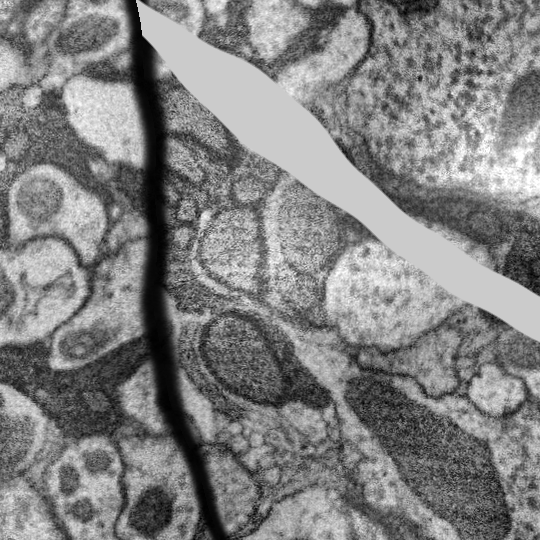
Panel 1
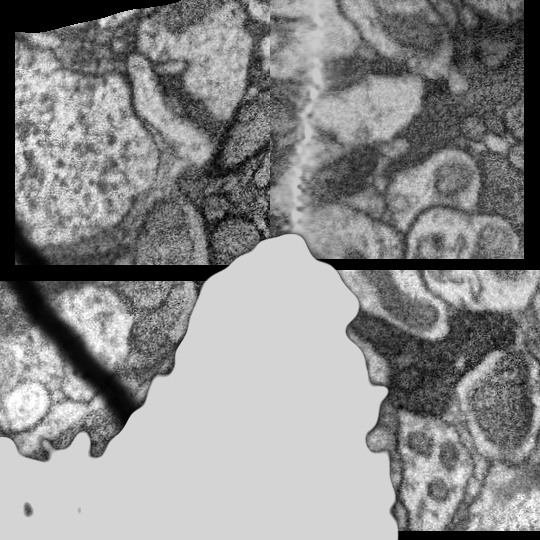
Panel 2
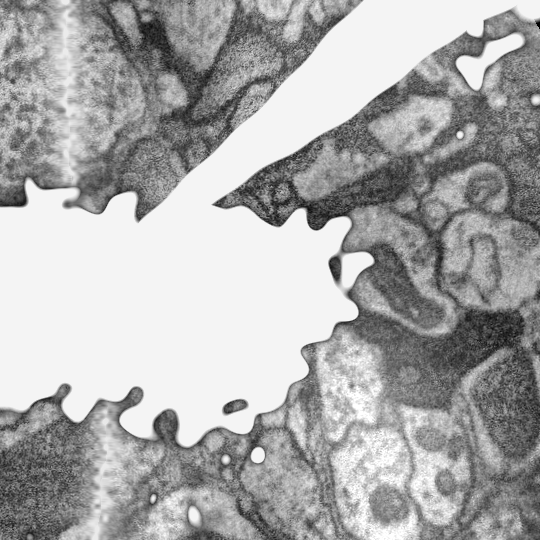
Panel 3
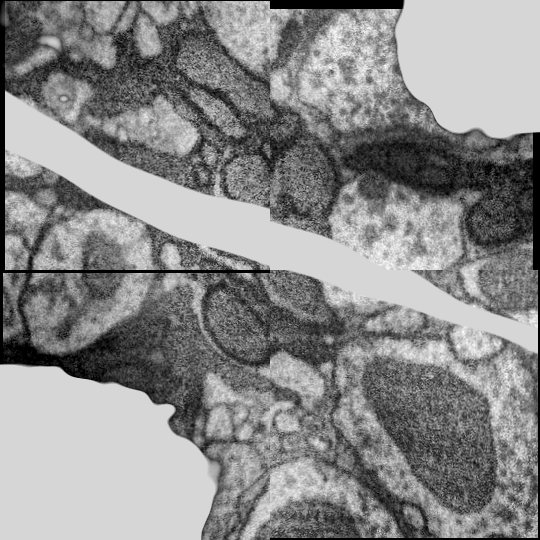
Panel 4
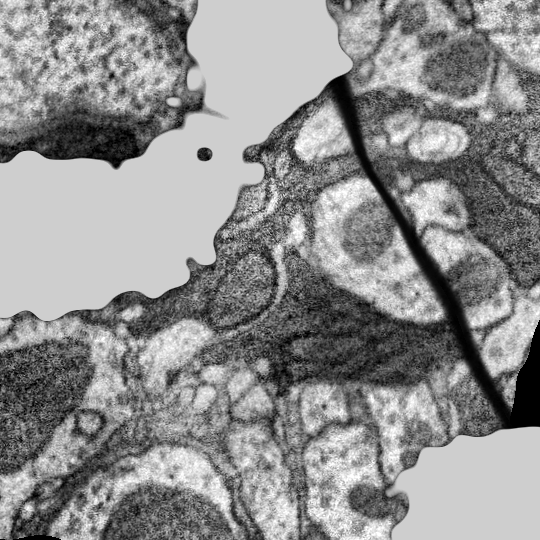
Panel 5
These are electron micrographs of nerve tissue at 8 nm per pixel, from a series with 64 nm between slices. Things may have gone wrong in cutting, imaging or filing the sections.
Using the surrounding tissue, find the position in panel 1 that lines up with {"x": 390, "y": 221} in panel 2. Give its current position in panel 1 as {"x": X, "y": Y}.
{"x": 102, "y": 246}

